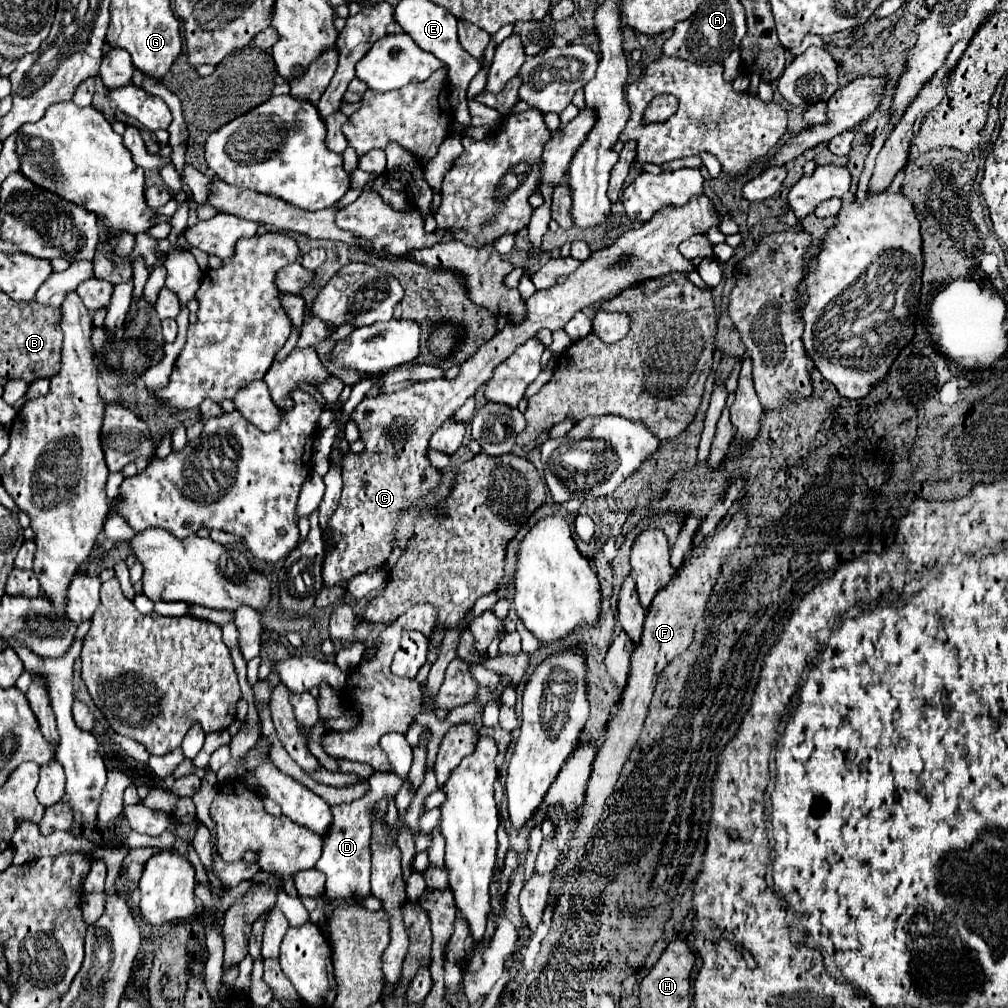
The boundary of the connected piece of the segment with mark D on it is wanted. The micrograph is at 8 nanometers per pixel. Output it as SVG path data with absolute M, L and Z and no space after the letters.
M374 772L374 776L368 780L370 790L350 802L350 804L338 804L332 806L334 822L330 826L328 836L324 838L322 858L316 862L316 868L326 874L326 896L330 900L334 898L366 898L370 896L370 836L372 836L372 822L370 822L370 806L374 806L380 798L392 798L404 784L402 778L396 774L382 774Z

